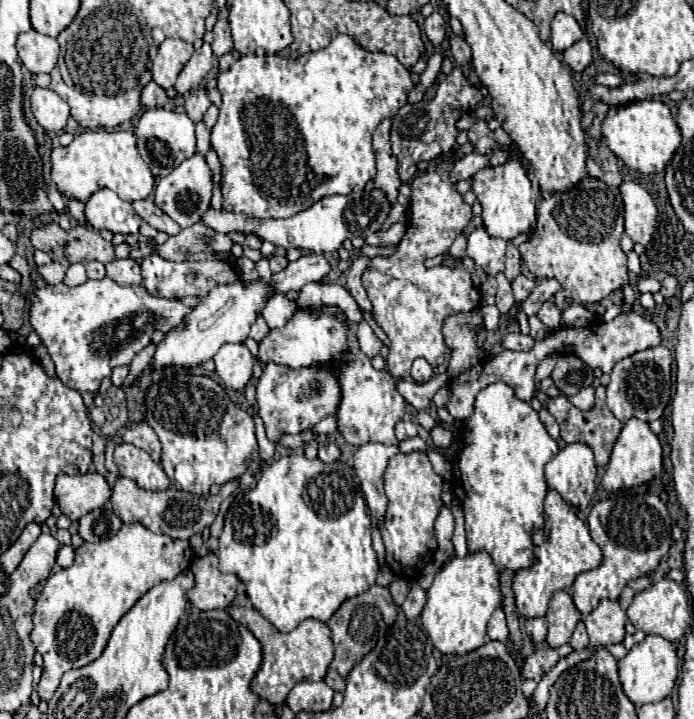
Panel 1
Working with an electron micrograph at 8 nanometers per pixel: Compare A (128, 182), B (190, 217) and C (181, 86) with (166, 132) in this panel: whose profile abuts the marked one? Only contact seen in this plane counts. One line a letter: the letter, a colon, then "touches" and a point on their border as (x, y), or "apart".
A: touches (142, 156)
B: touches (183, 160)
C: apart

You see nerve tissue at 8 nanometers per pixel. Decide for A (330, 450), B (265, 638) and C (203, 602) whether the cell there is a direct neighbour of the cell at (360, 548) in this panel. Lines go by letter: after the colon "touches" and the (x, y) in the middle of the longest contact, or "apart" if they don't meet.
A: touches (328, 462)
B: touches (280, 630)
C: touches (225, 572)

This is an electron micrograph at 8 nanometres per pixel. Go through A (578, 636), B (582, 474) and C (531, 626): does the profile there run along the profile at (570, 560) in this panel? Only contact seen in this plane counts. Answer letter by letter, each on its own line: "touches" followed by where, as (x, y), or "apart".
A: apart
B: touches (562, 498)
C: touches (533, 616)

